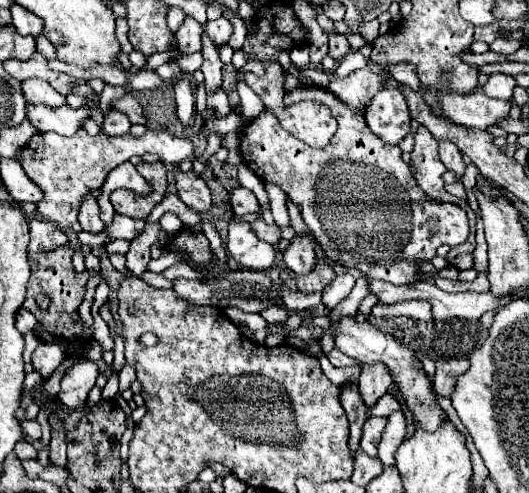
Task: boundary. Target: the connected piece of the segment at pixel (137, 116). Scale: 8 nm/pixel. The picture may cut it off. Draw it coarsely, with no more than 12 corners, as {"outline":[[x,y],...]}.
{"outline":[[133,95],[111,103],[113,111],[121,111],[131,123],[145,123],[143,107]]}

